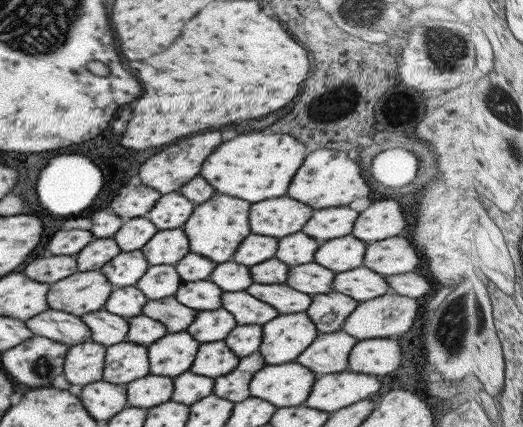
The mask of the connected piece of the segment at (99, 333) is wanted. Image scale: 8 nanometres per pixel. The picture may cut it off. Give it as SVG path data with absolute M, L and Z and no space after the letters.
M97 310L95 314L83 314L81 320L91 330L91 340L103 346L111 346L123 342L127 334L127 321L116 314L109 314L106 310Z

